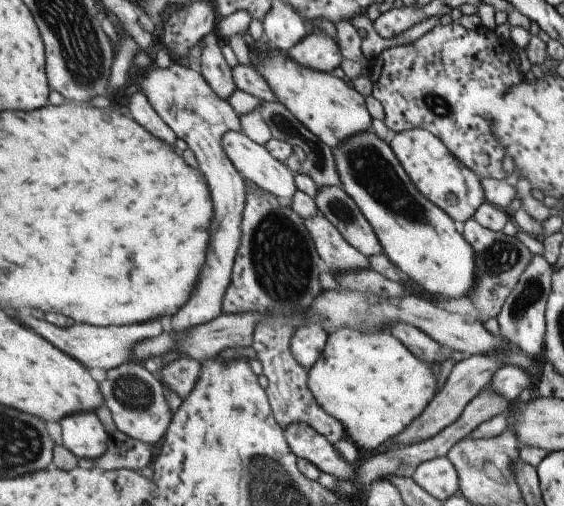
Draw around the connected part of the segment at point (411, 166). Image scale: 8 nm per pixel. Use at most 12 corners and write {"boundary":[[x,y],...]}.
{"boundary":[[429,131],[388,144],[415,188],[453,221],[485,201],[479,178]]}

